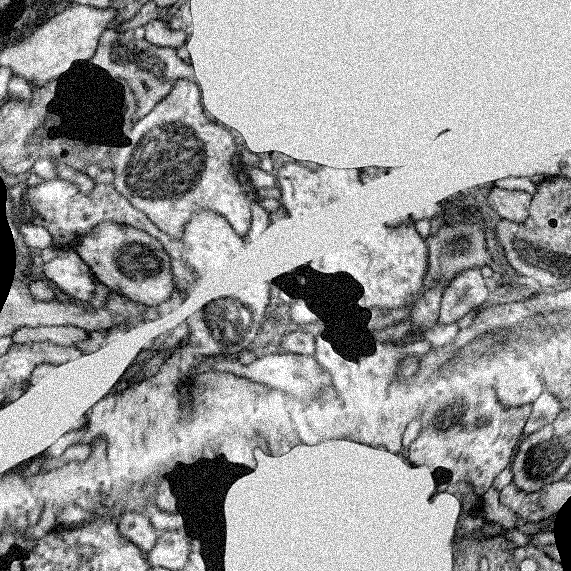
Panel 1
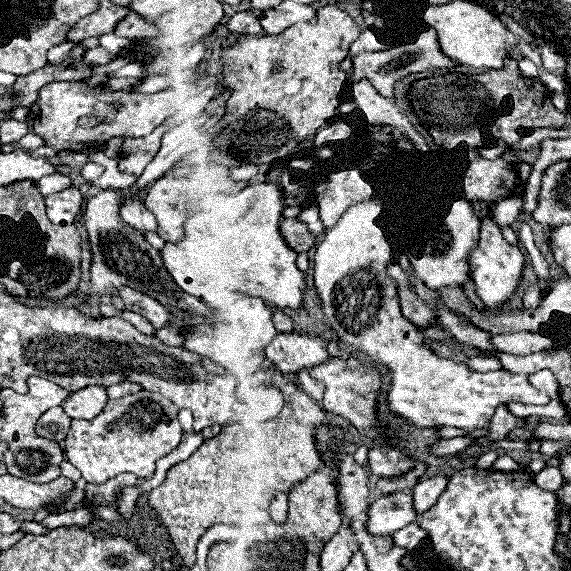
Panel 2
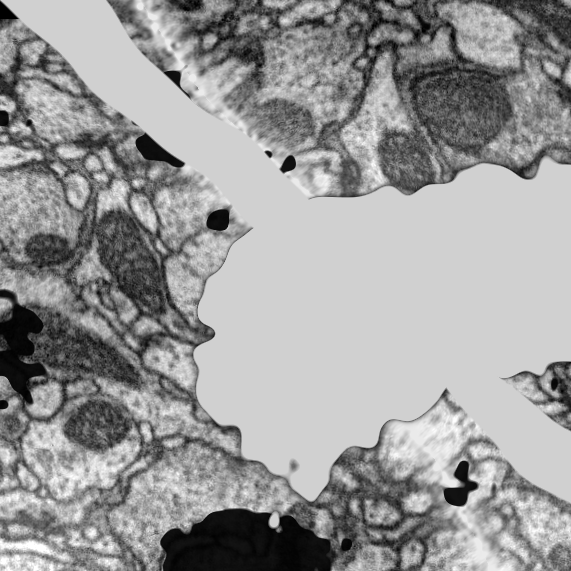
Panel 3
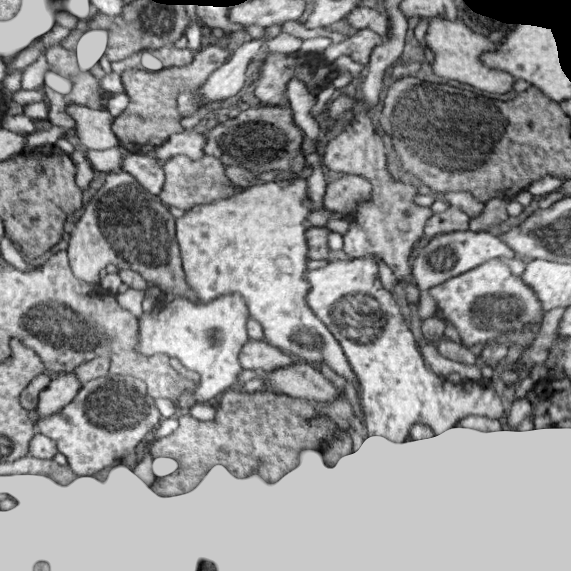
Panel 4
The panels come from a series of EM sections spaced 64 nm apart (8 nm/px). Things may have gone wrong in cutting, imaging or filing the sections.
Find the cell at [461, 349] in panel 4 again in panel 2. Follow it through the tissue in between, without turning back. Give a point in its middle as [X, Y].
[525, 343]

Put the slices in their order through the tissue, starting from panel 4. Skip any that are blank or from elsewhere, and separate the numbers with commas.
4, 3, 2, 1

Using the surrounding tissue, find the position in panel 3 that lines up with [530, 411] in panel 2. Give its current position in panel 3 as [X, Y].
[495, 457]

